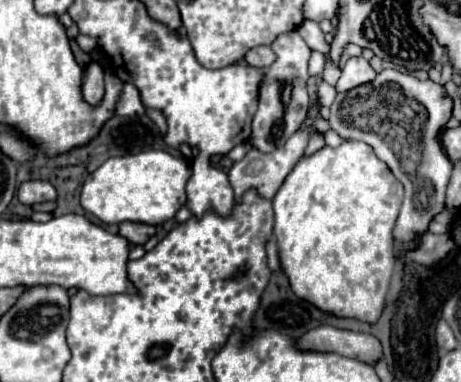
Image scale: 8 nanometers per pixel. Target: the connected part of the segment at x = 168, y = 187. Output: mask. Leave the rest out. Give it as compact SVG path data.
M149 149L142 153L110 157L84 183L80 203L84 211L96 215L102 223L150 223L160 225L172 219L186 203L186 181L190 165L184 159L172 157L165 150Z

